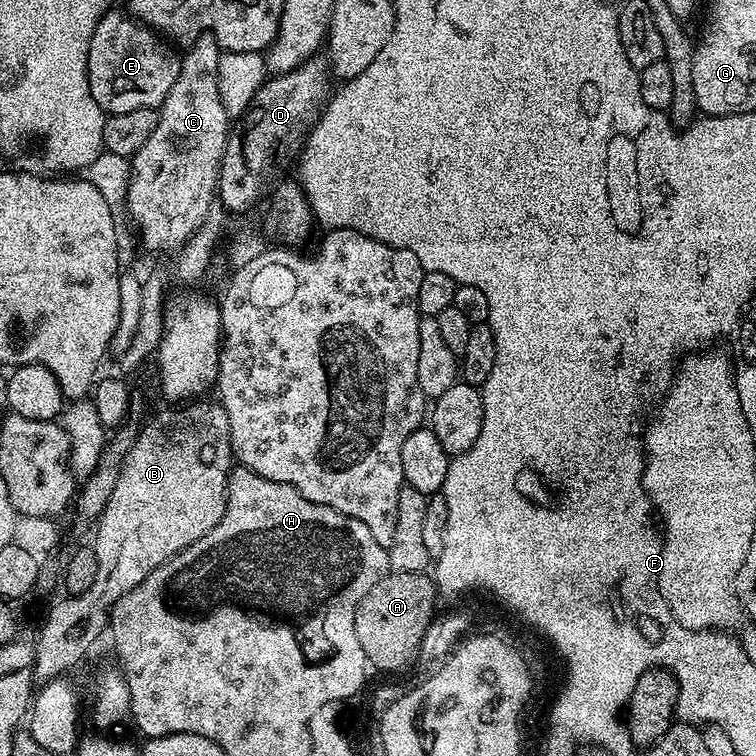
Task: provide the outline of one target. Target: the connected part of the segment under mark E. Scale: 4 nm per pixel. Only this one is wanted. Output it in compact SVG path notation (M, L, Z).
M113 10L104 15L90 38L88 51L90 94L108 116L143 108L159 109L180 69L180 56L172 53L153 29L121 12Z

